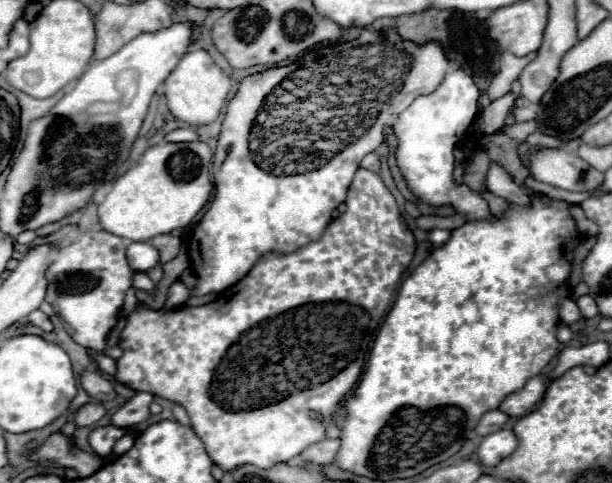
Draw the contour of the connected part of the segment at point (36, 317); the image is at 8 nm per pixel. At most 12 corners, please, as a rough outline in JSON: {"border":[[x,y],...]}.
{"border":[[41,310],[27,316],[31,324],[45,332],[53,330],[49,316]]}

